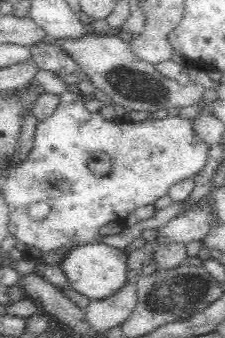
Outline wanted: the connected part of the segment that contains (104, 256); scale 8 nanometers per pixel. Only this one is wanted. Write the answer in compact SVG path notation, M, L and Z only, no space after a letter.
M93 242L71 248L62 259L60 268L67 276L70 286L85 295L89 300L102 300L119 291L127 279L128 255L118 248L113 248L105 243Z

